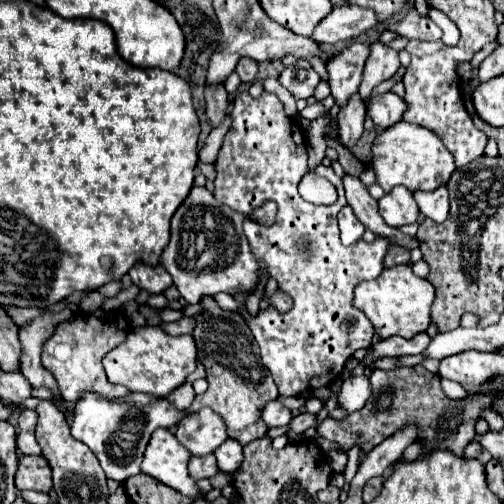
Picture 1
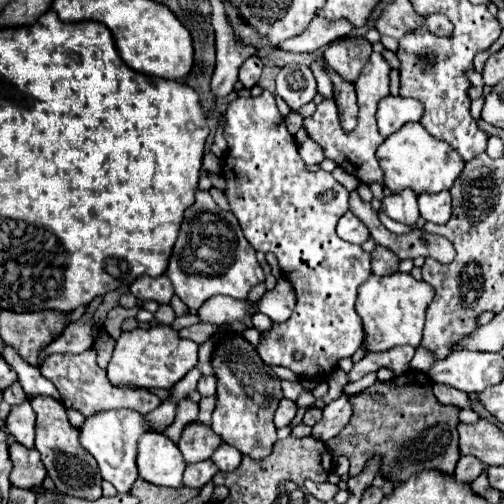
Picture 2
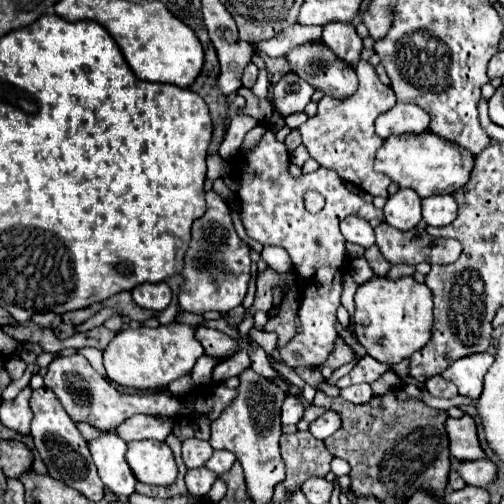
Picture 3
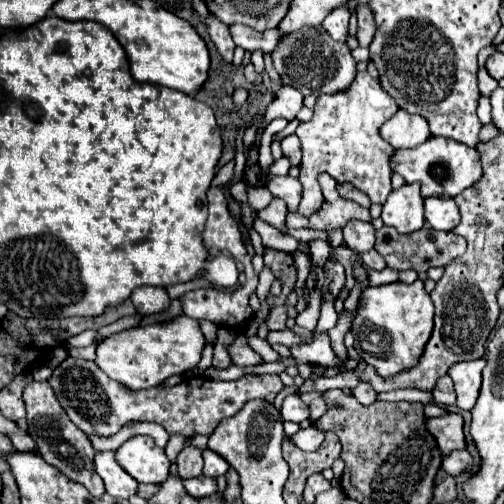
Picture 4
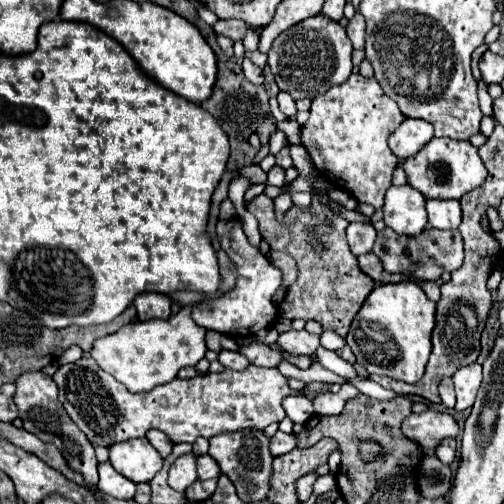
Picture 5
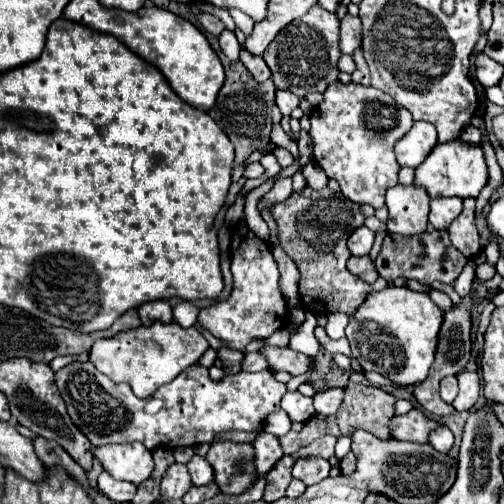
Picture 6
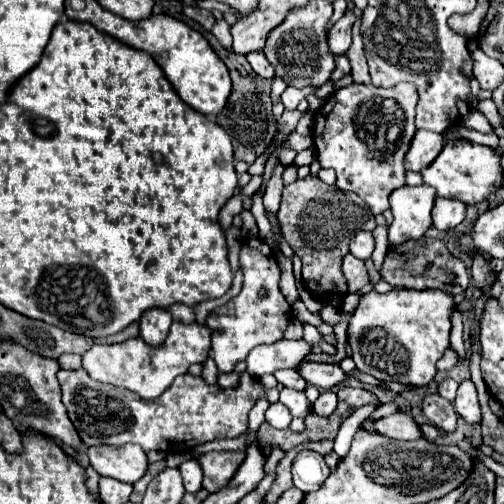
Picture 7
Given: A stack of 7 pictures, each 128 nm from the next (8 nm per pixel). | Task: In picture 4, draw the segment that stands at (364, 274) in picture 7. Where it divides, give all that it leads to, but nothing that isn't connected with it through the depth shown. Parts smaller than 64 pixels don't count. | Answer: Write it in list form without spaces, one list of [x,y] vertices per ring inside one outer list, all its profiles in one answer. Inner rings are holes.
[[[370,250],[370,252],[360,254],[360,260],[362,260],[362,264],[364,264],[366,268],[370,268],[370,270],[384,270],[384,268],[386,268],[384,258],[382,258],[376,250]]]

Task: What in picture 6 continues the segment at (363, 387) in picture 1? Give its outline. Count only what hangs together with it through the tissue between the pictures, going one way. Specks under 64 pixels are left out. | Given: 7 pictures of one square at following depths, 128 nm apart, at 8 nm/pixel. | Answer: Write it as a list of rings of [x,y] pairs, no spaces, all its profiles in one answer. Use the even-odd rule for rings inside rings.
[[[262,432],[252,440],[252,446],[256,448],[256,476],[268,474],[272,466],[282,458],[282,448],[276,436]]]

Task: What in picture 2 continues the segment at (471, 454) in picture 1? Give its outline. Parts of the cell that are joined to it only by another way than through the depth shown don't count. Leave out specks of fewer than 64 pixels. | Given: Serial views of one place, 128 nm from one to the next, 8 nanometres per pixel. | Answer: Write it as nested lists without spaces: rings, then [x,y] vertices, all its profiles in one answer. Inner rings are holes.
[[[462,456],[462,458],[458,460],[458,464],[456,464],[454,476],[456,476],[456,480],[460,480],[460,482],[472,482],[476,476],[482,474],[484,468],[486,468],[486,466],[484,466],[482,462],[476,462],[474,456]]]

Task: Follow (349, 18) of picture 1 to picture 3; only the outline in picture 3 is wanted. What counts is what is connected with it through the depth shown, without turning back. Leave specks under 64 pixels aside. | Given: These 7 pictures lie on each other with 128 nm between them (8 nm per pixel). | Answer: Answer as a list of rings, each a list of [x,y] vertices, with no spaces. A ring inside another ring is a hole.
[[[294,24],[292,28],[286,28],[284,32],[276,34],[272,40],[262,40],[260,44],[256,44],[256,50],[266,56],[284,56],[294,46],[306,44],[310,40],[316,42],[316,40],[320,40],[320,36],[322,36],[322,26]]]

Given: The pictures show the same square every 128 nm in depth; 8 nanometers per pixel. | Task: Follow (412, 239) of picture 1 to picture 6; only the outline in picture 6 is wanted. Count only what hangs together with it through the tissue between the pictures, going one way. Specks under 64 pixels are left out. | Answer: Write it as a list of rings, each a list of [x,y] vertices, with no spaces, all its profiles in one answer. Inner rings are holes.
[[[434,230],[430,234],[420,234],[420,236],[386,234],[384,244],[382,244],[382,252],[374,264],[376,264],[378,274],[388,282],[392,282],[396,278],[414,278],[422,284],[432,284],[438,280],[448,286],[454,286],[454,280],[460,276],[466,262],[468,260],[456,248],[452,248],[448,232]]]

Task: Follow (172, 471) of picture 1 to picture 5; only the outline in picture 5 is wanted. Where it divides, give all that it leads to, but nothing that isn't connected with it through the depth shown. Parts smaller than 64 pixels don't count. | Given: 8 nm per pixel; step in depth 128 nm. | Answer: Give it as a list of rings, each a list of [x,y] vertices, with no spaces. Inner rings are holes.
[[[134,438],[110,446],[108,462],[116,472],[136,484],[150,482],[162,468],[162,456],[146,438]]]

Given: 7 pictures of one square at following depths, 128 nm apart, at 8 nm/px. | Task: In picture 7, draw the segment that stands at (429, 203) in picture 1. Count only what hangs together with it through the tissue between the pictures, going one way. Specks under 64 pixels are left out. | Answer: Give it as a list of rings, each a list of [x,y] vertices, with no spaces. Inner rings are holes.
[[[436,198],[432,208],[432,220],[434,228],[438,230],[452,230],[456,228],[466,216],[466,204],[460,200],[448,200],[448,198]]]

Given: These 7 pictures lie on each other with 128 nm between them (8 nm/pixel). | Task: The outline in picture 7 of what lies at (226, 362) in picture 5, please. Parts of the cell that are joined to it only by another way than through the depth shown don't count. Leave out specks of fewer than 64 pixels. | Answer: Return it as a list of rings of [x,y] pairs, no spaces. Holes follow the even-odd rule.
[[[280,340],[270,346],[254,348],[248,358],[248,374],[260,378],[262,374],[272,374],[280,368],[296,368],[312,352],[312,344],[306,340]]]

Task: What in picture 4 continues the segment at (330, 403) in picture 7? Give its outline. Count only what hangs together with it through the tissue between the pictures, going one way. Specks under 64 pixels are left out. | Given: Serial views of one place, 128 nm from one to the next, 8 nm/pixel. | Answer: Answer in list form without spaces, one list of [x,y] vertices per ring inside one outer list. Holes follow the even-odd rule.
[[[360,382],[354,390],[352,390],[354,398],[360,402],[360,404],[372,404],[376,402],[376,392],[372,390],[372,386],[368,382]],[[318,396],[318,398],[314,398],[312,402],[310,402],[310,420],[312,422],[316,422],[324,412],[328,410],[328,404],[326,404],[326,400],[322,398],[322,396]]]

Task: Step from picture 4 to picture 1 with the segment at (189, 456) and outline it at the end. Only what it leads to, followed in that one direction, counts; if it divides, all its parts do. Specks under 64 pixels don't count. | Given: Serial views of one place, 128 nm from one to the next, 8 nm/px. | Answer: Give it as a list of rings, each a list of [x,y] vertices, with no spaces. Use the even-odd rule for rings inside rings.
[[[202,408],[180,420],[176,438],[192,456],[206,456],[214,452],[228,438],[228,434],[226,424],[218,414],[210,408]]]

